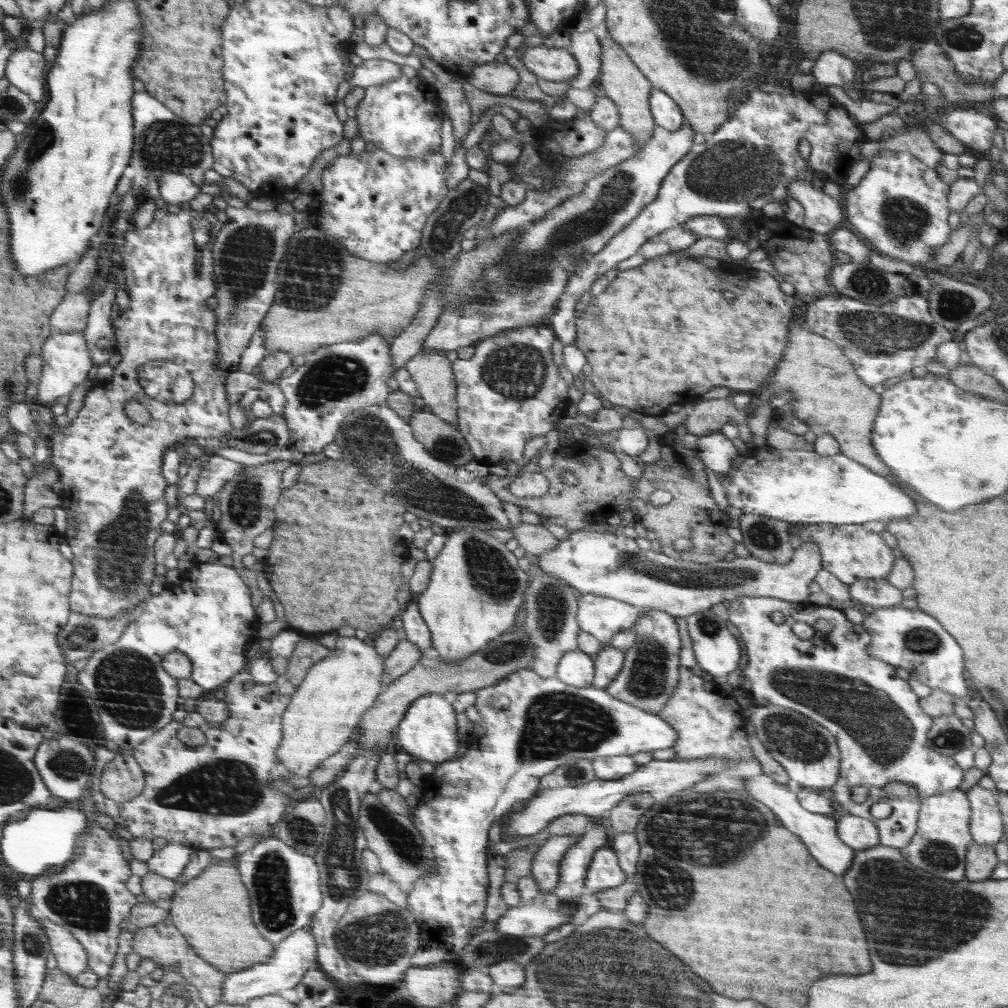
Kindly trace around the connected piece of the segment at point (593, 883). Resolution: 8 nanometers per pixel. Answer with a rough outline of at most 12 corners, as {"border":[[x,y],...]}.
{"border":[[613,848],[595,850],[586,891],[614,889],[624,882]]}

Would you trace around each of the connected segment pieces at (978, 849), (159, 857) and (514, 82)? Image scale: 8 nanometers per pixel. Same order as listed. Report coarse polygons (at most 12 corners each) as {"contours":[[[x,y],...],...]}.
{"contours":[[[974,842],[966,853],[965,878],[983,881],[1000,862],[994,845]],[[167,843],[147,860],[149,872],[180,878],[193,851]],[[495,61],[466,80],[492,95],[509,95],[520,82],[512,66]]]}

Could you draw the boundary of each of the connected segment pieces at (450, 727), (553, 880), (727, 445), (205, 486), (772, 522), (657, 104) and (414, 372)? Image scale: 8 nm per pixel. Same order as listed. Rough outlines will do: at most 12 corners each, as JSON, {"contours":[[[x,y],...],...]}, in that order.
{"contours":[[[448,696],[409,706],[395,747],[434,764],[463,744]],[[551,835],[535,852],[540,892],[560,884],[560,864],[582,836]],[[720,431],[700,435],[695,451],[723,481],[738,456]],[[211,455],[203,463],[194,493],[216,498],[224,483],[246,467]],[[742,514],[743,544],[750,556],[786,565],[795,550],[790,523]],[[653,88],[649,106],[656,127],[676,131],[685,125],[676,100]],[[421,347],[404,367],[430,412],[457,428],[446,354]]]}

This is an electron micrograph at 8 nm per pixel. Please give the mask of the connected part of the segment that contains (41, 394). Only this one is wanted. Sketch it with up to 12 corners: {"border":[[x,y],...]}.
{"border":[[83,332],[56,334],[39,356],[34,403],[48,407],[94,378]]}

